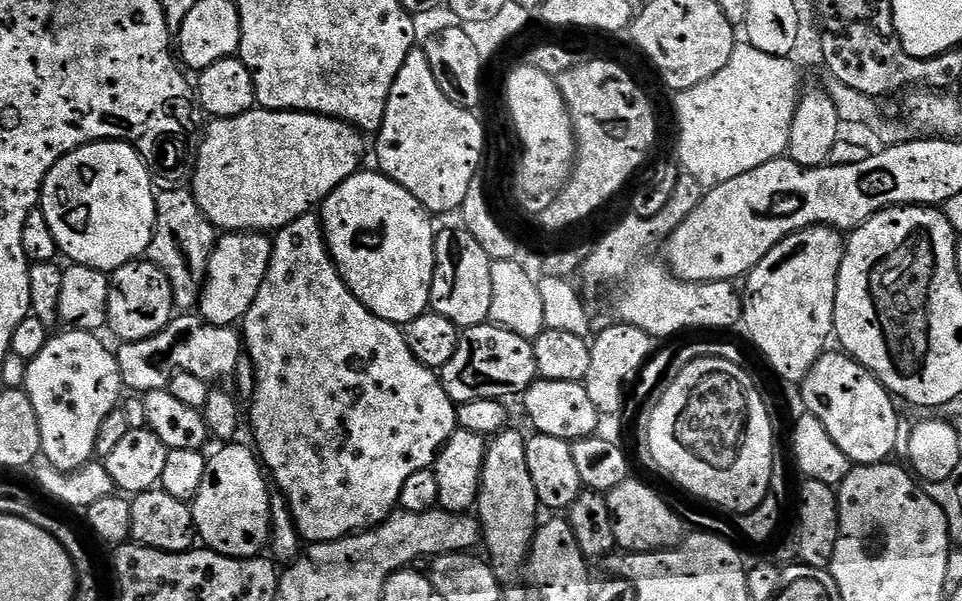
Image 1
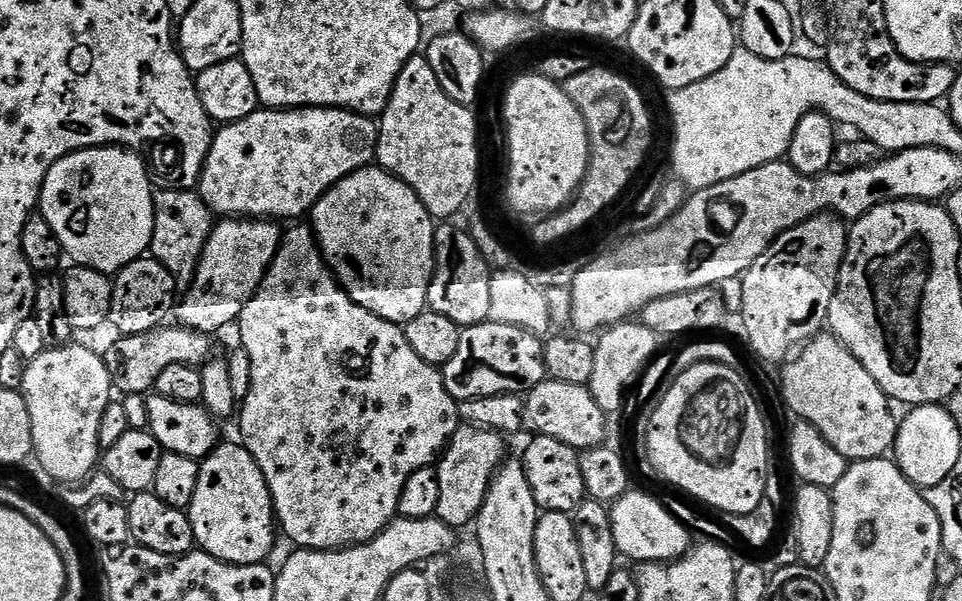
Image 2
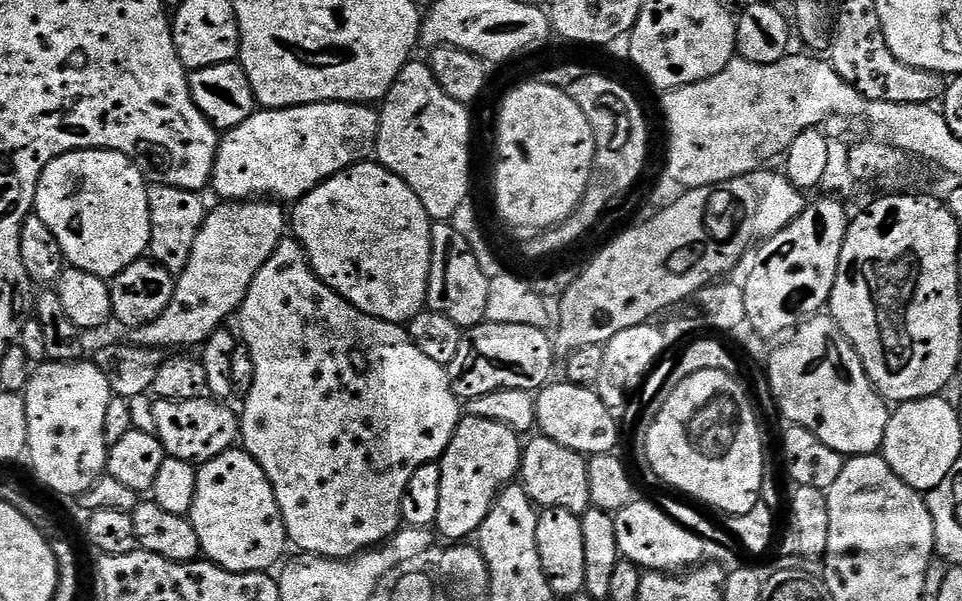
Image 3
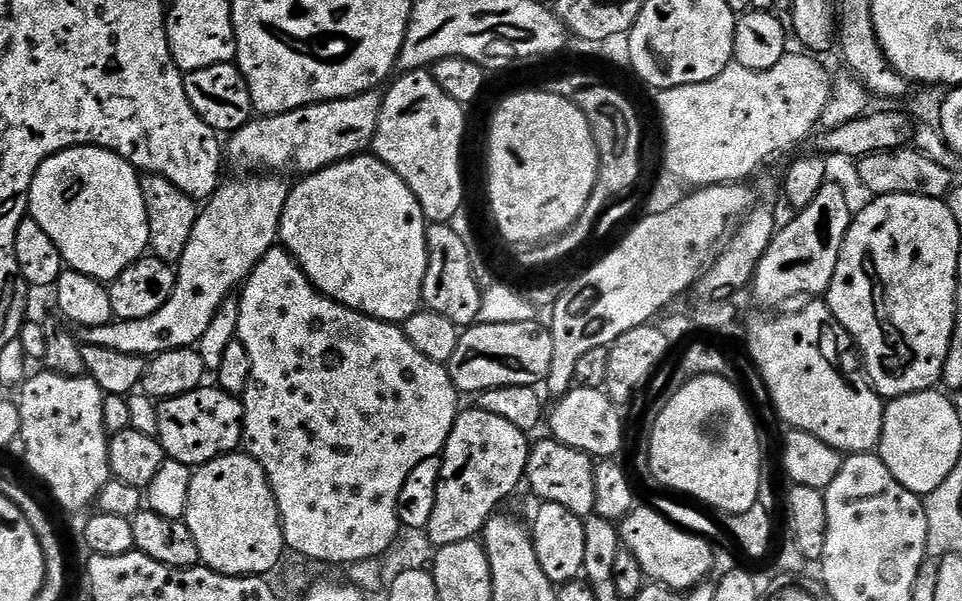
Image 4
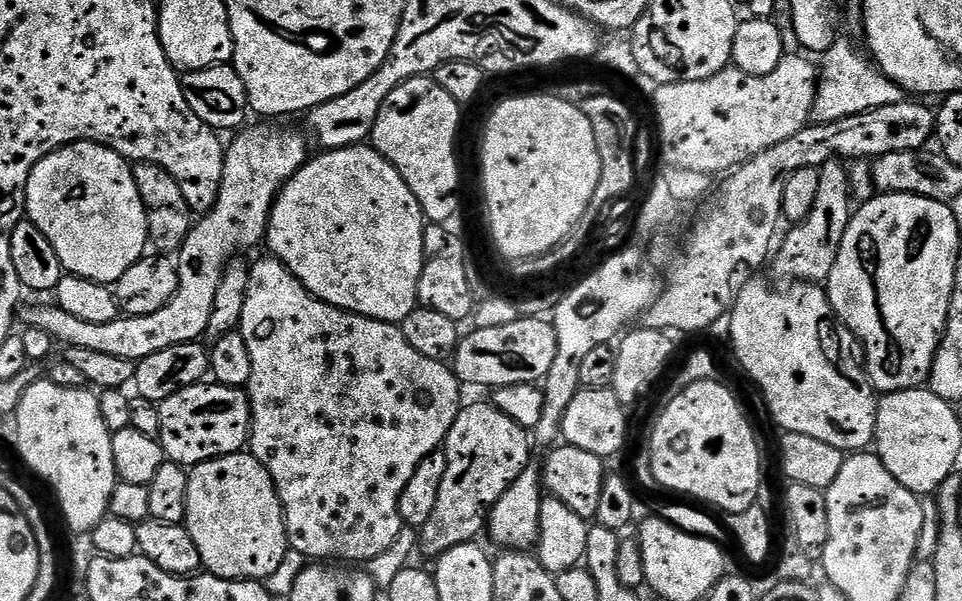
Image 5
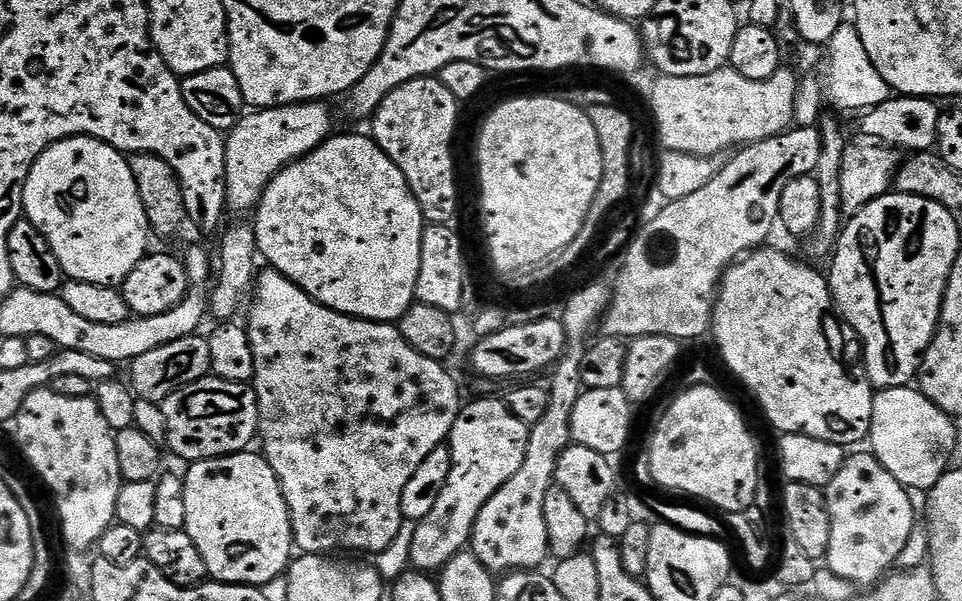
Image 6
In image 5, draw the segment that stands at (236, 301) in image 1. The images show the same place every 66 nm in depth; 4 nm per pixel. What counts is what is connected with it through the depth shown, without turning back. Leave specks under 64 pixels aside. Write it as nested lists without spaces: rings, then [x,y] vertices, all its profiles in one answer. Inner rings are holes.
[[[276,122],[256,123],[260,124],[253,123],[237,131],[232,144],[230,140],[227,145],[218,202],[211,212],[201,215],[193,223],[192,233],[180,247],[180,288],[165,308],[149,316],[121,318],[114,322],[82,322],[82,318],[74,318],[74,314],[66,314],[66,310],[58,306],[32,308],[27,323],[46,330],[53,341],[60,343],[61,340],[68,348],[82,346],[85,350],[99,350],[101,354],[137,362],[150,354],[158,354],[158,350],[199,341],[207,333],[224,271],[247,248],[265,243],[276,196],[283,190],[284,183],[294,178],[310,159],[307,135],[283,132]]]

